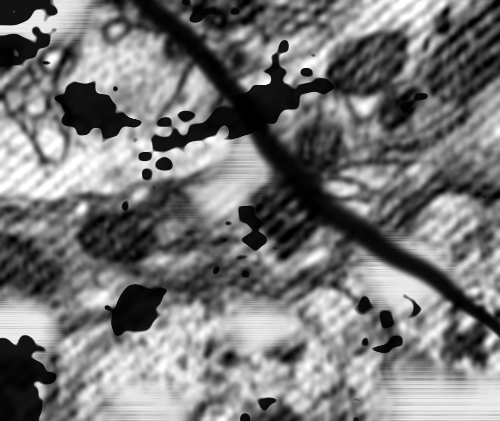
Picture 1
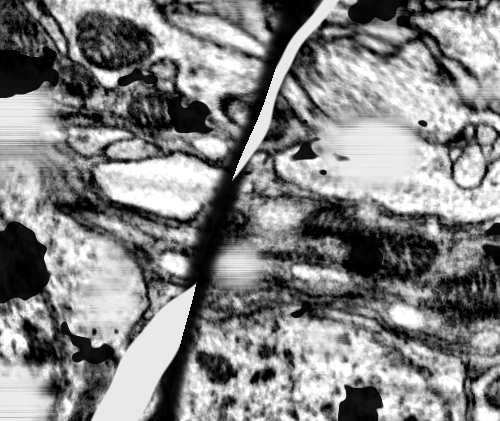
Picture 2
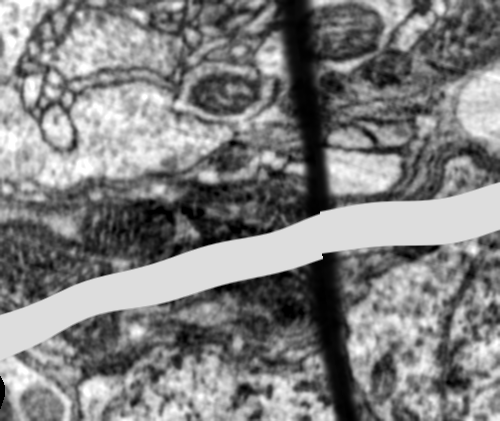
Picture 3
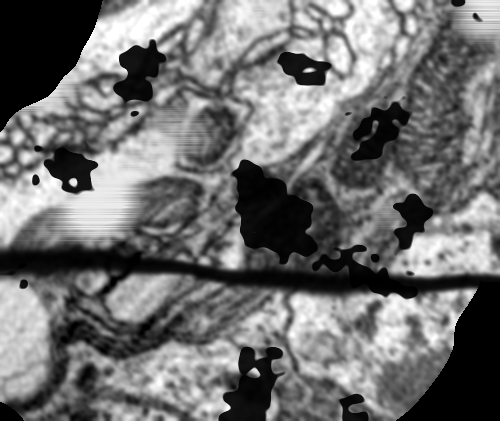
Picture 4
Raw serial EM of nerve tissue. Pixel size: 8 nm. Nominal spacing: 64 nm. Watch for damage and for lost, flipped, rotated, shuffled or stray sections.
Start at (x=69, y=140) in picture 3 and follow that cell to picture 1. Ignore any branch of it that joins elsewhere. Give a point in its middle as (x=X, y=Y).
(x=50, y=141)

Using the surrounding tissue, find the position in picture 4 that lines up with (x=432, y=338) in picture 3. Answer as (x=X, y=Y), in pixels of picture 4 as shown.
(x=198, y=406)

